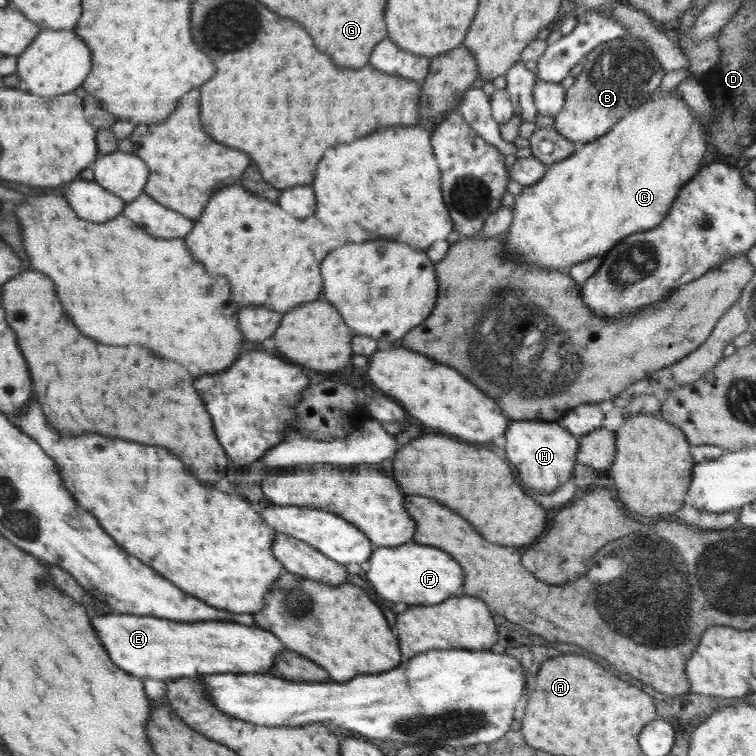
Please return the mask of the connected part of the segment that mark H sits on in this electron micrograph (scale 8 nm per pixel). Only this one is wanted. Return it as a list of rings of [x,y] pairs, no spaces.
[[[512,422],[506,430],[506,454],[508,460],[518,468],[520,478],[540,494],[551,494],[564,482],[573,478],[576,453],[580,439],[570,434],[557,422]]]

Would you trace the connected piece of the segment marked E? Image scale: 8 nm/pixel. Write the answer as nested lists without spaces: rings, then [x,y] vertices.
[[[106,613],[92,615],[91,624],[96,630],[98,639],[109,653],[110,659],[117,667],[137,676],[137,678],[154,678],[163,680],[181,677],[196,677],[210,674],[250,674],[270,673],[270,665],[274,663],[276,655],[284,647],[278,637],[262,628],[250,628],[236,622],[182,622],[158,619],[154,616],[134,616],[128,614]]]

